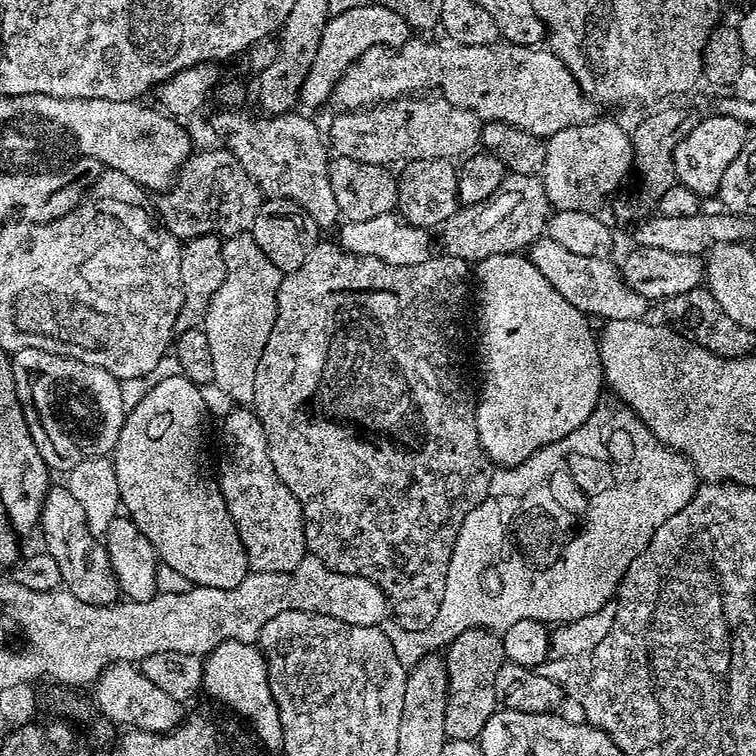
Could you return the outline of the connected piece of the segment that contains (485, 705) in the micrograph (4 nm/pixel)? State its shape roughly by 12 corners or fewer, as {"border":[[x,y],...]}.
{"border":[[495,631],[446,649],[448,740],[476,740],[498,710]]}

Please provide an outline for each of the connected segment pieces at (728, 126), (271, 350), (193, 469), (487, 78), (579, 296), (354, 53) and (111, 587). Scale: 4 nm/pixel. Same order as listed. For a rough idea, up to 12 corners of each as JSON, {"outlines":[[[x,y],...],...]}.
{"outlines":[[[711,115],[674,150],[677,181],[719,193],[750,139],[744,121]],[[317,243],[254,411],[308,552],[438,618],[494,465],[470,265]],[[201,385],[127,409],[114,463],[127,518],[197,588],[250,571],[200,473]],[[543,47],[448,56],[443,99],[541,138],[589,123],[585,89]],[[543,235],[532,265],[570,306],[601,321],[642,320],[650,301],[611,259]],[[379,2],[323,28],[299,103],[316,108],[364,51],[398,49],[407,22]],[[49,487],[38,512],[43,547],[78,602],[117,603],[111,562],[78,498]]]}

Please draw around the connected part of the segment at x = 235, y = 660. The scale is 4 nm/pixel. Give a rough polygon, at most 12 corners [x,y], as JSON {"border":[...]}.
{"border":[[227,640],[203,657],[203,691],[265,749],[284,747],[263,651]]}

